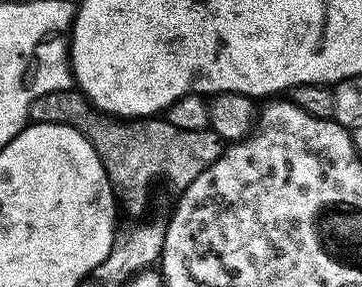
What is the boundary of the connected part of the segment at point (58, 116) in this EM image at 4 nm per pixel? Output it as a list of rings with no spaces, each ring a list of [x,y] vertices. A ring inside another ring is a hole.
[[[74,89],[56,91],[52,95],[44,95],[41,99],[36,99],[36,103],[32,103],[30,119],[35,125],[67,125],[76,131],[80,131],[80,135],[84,135],[84,139],[88,139],[88,143],[92,143],[96,155],[100,155],[100,159],[104,163],[104,171],[108,175],[108,179],[114,184],[115,190],[120,194],[120,201],[125,212],[127,209],[134,216],[134,219],[145,218],[142,216],[145,215],[146,208],[150,205],[150,184],[157,177],[163,177],[175,189],[175,194],[181,195],[186,192],[188,187],[192,187],[192,183],[208,167],[212,167],[212,163],[220,160],[224,152],[222,138],[213,131],[198,133],[196,131],[181,130],[180,127],[174,127],[167,119],[119,119],[107,117],[105,113],[99,113],[82,96],[81,92]]]

